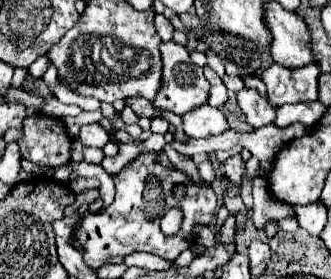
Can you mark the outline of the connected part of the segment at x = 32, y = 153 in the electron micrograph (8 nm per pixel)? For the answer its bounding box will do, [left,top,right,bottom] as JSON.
[17,116,71,166]

